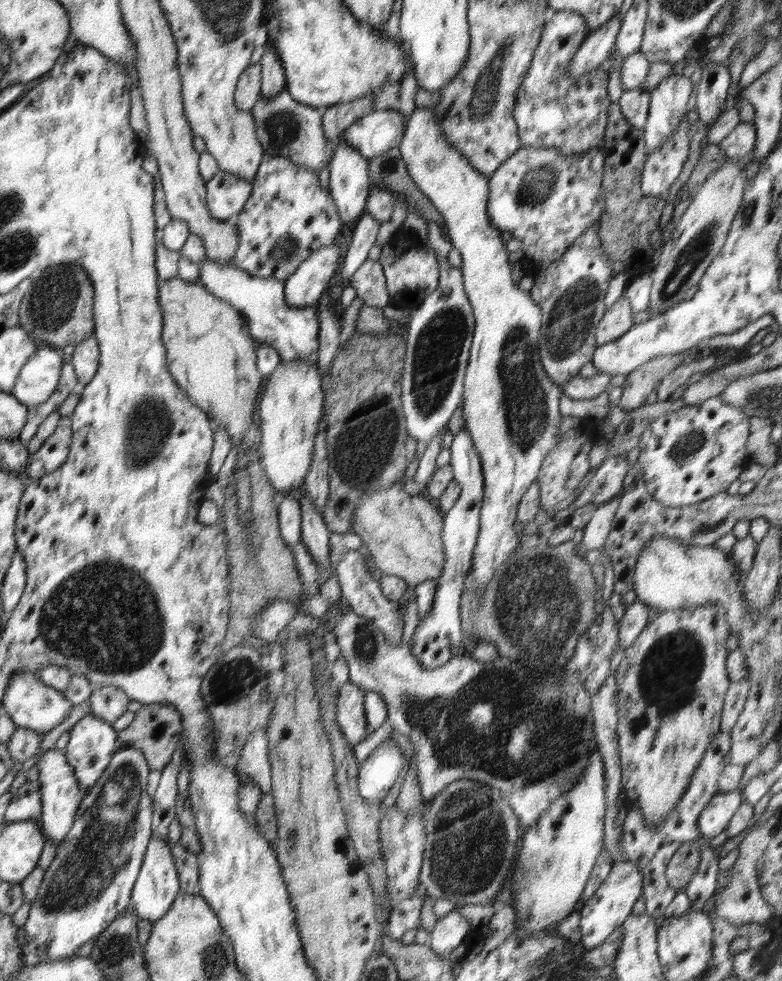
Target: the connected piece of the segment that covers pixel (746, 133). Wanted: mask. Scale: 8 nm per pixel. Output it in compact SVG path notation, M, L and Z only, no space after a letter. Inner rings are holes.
M740 123L724 140L720 141L720 150L729 158L742 158L744 164L753 160L756 142L755 125Z

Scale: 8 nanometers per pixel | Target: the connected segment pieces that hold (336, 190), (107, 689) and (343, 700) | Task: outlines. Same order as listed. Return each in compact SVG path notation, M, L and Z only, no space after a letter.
M343 138L337 140L332 160L329 162L329 191L340 220L348 226L352 226L366 212L365 206L370 192L368 160L368 157L362 156L355 146L351 146Z
M99 686L95 691L91 691L89 699L91 714L111 724L128 711L130 702L123 689L116 686Z
M348 680L337 693L335 721L343 737L354 746L368 736L364 706L366 692Z

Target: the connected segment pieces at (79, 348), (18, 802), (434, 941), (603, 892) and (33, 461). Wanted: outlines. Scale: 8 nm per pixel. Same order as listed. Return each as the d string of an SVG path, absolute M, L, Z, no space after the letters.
M94 335L80 342L79 345L75 345L75 350L70 356L70 362L73 364L77 376L77 383L73 388L74 393L81 394L88 382L94 378L99 365L99 355Z
M24 783L3 802L1 820L8 823L33 820L41 822L41 784Z
M452 910L437 920L428 944L438 956L449 957L452 950L462 944L470 930L470 922L459 911Z
M617 861L611 866L608 876L596 889L596 892L585 901L580 917L580 935L576 940L582 949L594 949L608 939L616 928L631 914L634 903L643 892L643 876L639 866L632 861Z
M61 417L52 436L44 441L35 454L31 454L27 468L28 476L31 476L29 486L42 476L60 469L60 466L66 462L72 439L71 420L69 417Z

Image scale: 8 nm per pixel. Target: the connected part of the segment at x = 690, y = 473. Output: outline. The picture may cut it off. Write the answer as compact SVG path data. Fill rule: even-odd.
M715 396L697 405L684 405L675 411L665 412L653 420L640 435L638 460L634 472L642 474L651 499L674 508L700 503L726 492L742 474L749 461L746 443L750 434L749 416L740 406L732 406L720 396Z

